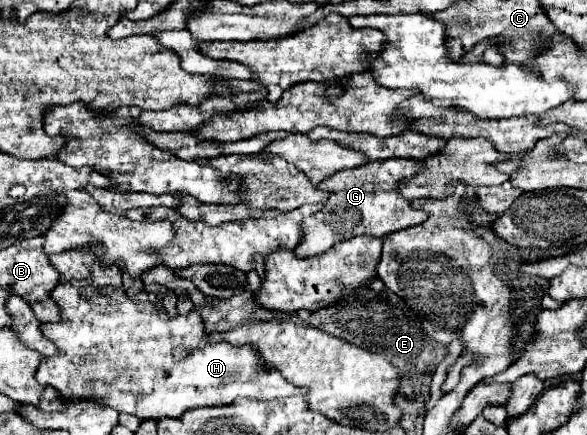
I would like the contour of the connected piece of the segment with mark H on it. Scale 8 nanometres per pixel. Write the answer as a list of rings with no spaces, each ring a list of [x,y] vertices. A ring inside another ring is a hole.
[[[67,281],[57,285],[57,289],[53,291],[53,301],[61,305],[61,321],[41,323],[41,333],[45,333],[45,337],[49,337],[57,345],[59,353],[53,357],[41,357],[35,377],[41,385],[51,385],[53,389],[57,389],[63,401],[91,399],[101,401],[103,405],[109,405],[119,413],[131,413],[139,419],[161,419],[181,417],[181,413],[193,407],[231,405],[237,397],[271,401],[277,397],[307,393],[305,389],[297,389],[295,385],[287,383],[277,371],[265,369],[251,345],[233,347],[229,343],[213,343],[205,349],[199,349],[197,345],[207,333],[203,329],[201,317],[195,311],[169,317],[165,309],[157,307],[155,303],[135,303],[125,295],[123,289],[95,289],[91,287],[91,281]],[[175,345],[191,347],[191,357],[175,363]]]

